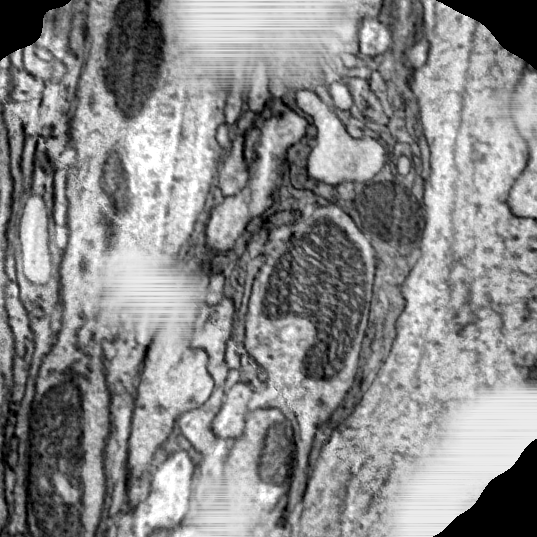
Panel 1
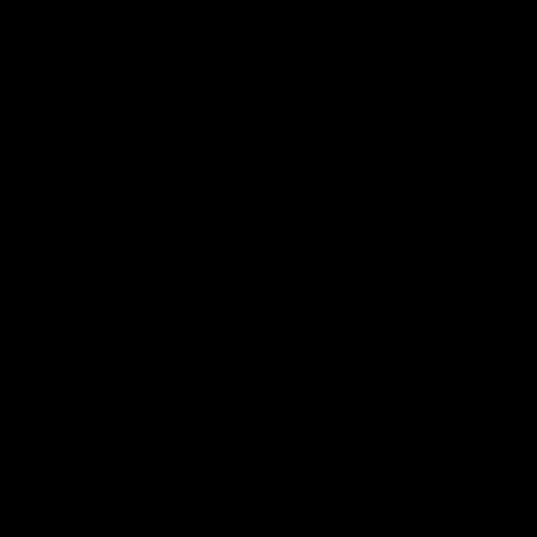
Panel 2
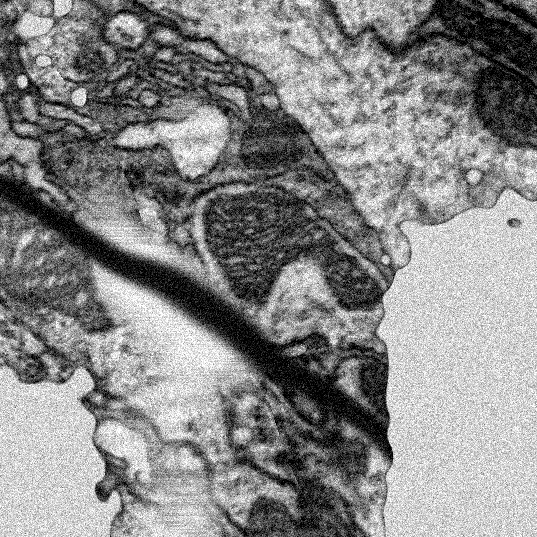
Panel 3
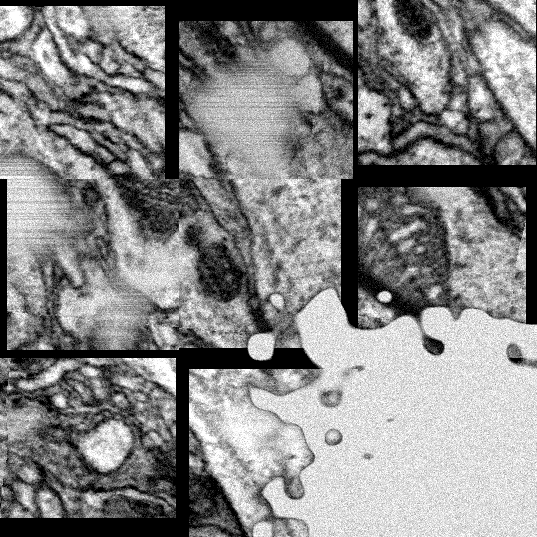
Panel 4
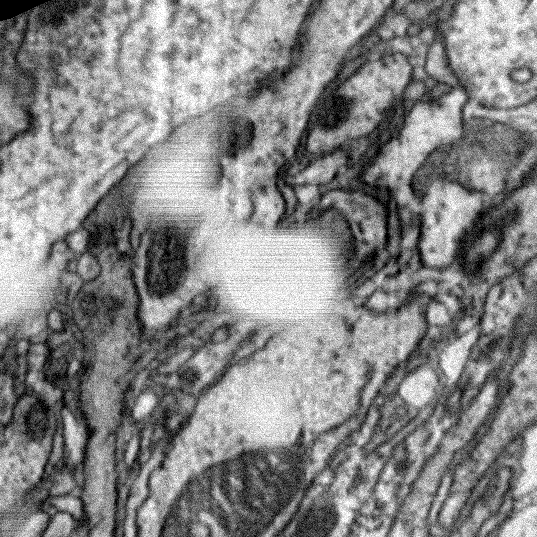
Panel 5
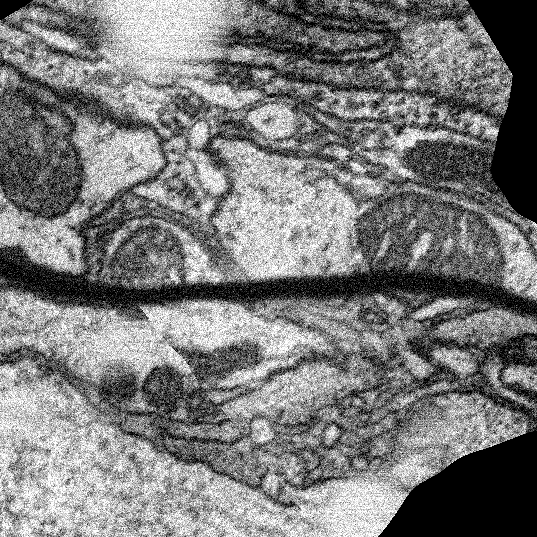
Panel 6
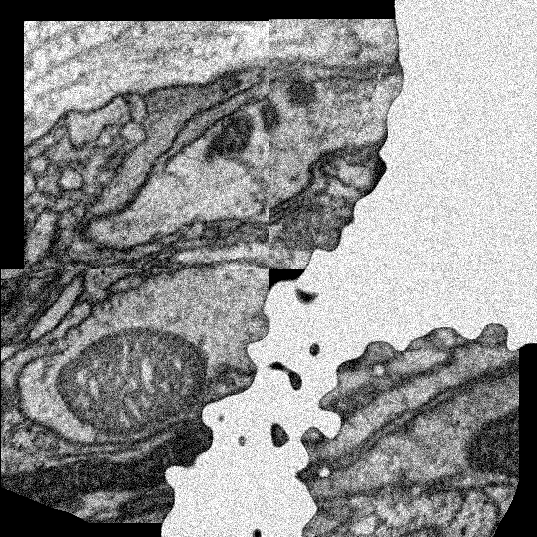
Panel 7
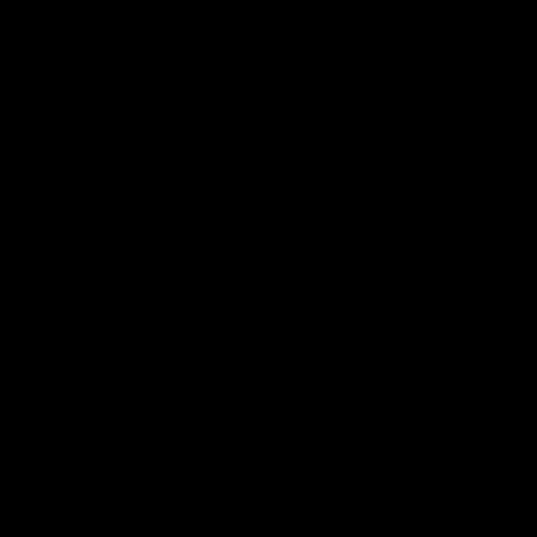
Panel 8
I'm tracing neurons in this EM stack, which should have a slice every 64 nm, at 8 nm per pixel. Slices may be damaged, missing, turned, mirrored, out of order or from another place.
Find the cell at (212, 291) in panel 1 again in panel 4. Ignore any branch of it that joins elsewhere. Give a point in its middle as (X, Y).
(66, 257)

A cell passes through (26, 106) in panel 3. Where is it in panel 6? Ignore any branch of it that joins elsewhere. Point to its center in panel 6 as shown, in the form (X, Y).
(457, 359)

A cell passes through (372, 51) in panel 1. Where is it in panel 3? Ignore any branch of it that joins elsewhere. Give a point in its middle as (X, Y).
(131, 31)

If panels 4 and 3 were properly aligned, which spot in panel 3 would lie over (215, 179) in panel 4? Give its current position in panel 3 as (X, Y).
(332, 198)

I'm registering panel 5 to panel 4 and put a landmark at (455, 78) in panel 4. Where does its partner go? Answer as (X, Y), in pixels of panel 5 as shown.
(378, 50)

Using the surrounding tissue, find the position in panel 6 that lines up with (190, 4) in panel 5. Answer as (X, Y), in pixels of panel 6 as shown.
(11, 476)

